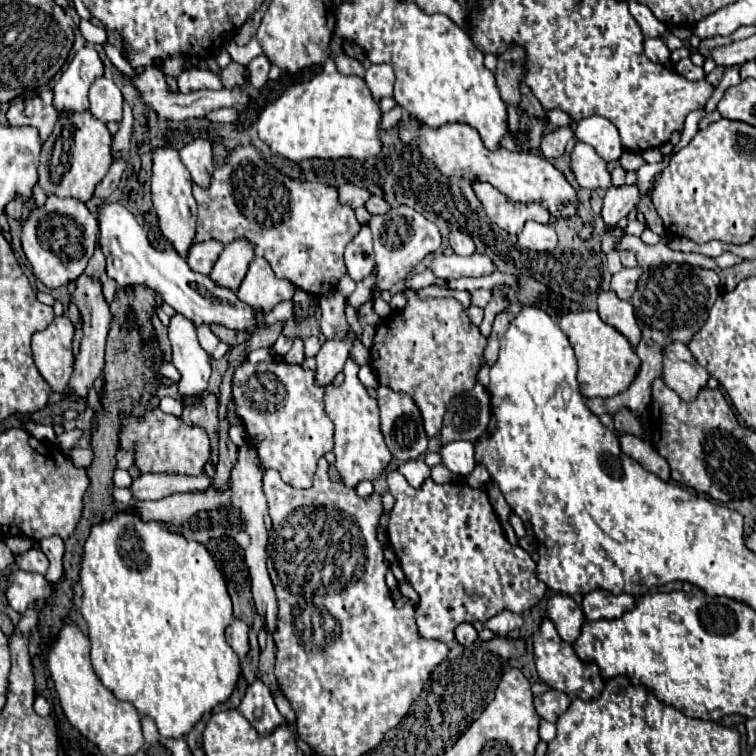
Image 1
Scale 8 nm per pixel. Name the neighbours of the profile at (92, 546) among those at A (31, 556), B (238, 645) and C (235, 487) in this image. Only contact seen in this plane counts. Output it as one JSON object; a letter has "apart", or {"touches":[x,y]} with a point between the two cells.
{"A":"apart","B":{"touches":[227,642]},"C":{"touches":[167,525]}}

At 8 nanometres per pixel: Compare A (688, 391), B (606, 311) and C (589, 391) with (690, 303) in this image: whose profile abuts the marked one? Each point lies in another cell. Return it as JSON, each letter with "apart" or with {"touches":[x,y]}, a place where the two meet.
{"A":{"touches":[662,350]},"B":{"touches":[637,323]},"C":{"touches":[627,386]}}

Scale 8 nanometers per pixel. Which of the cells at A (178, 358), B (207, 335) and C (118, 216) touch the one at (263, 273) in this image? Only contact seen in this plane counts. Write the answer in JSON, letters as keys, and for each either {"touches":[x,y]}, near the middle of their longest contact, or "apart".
{"A":"apart","B":"apart","C":{"touches":[245,303]}}

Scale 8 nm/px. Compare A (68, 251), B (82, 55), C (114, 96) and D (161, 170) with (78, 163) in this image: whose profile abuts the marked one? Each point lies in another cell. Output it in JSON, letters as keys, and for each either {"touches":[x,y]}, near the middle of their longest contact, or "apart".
{"A":{"touches":[66,197]},"B":{"touches":[73,111]},"C":{"touches":[96,117]},"D":"apart"}

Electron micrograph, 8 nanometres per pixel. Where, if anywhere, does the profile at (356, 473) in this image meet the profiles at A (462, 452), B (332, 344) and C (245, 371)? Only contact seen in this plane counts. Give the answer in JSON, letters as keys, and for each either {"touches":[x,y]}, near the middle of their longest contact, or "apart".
{"A":"apart","B":{"touches":[345,364]},"C":{"touches":[328,417]}}

